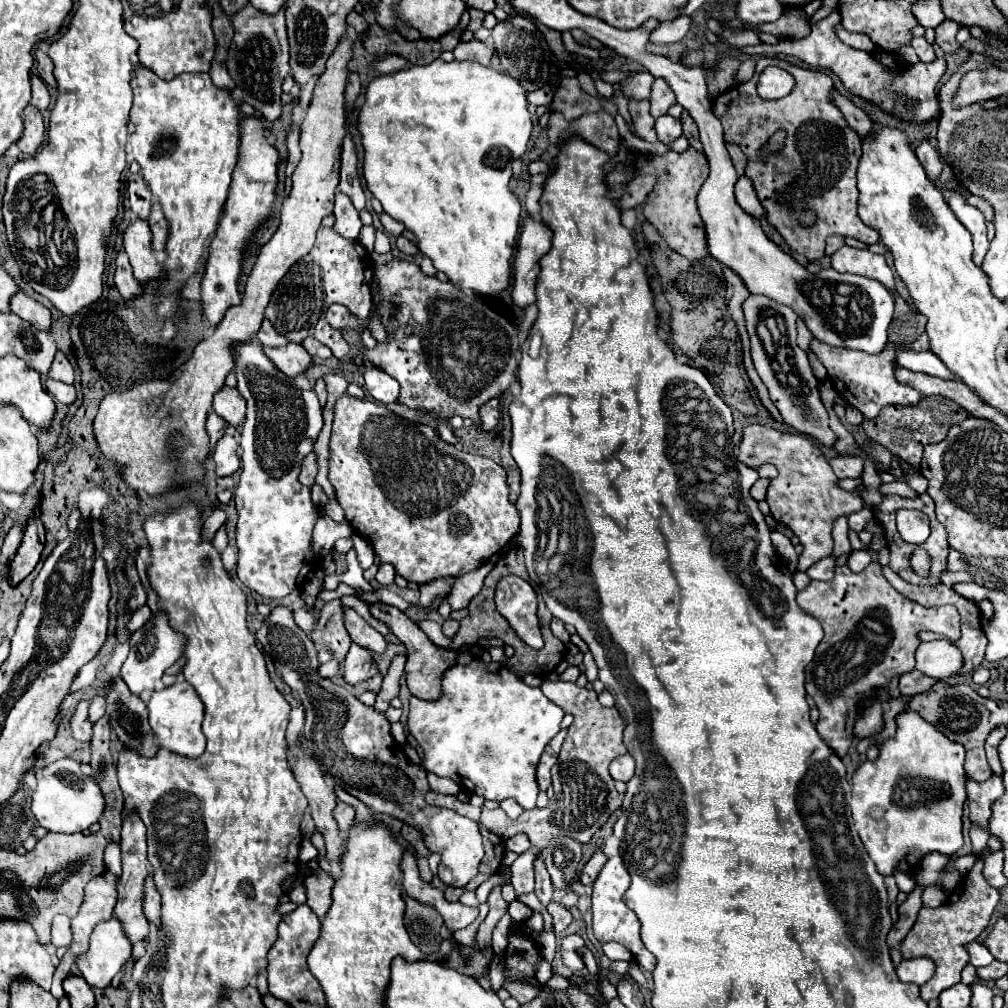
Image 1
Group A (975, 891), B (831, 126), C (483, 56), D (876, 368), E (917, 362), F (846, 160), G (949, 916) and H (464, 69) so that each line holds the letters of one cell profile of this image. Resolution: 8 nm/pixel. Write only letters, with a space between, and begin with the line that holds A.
A G
B F
C
D
E
H

